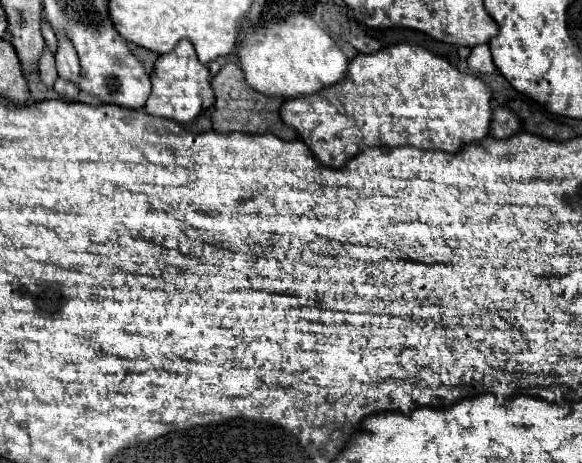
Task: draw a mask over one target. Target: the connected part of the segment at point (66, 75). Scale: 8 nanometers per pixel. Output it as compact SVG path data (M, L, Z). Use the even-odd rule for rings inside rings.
M58 35L58 49L56 49L56 69L62 79L70 79L78 83L80 77L80 63L74 45L70 43L68 37Z

